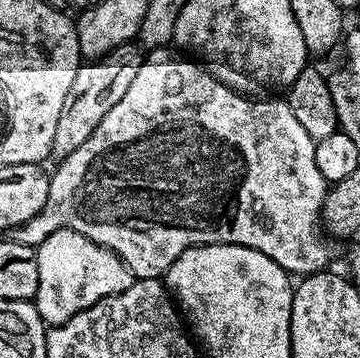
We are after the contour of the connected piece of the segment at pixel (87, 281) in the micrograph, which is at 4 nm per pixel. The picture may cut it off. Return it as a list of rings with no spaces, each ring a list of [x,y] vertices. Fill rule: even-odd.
[[[51,232],[51,236],[47,236],[47,240],[36,247],[36,252],[39,260],[39,288],[35,305],[46,327],[71,320],[71,316],[91,308],[100,298],[131,288],[135,280],[133,273],[121,263],[118,254],[87,240],[83,232]]]

